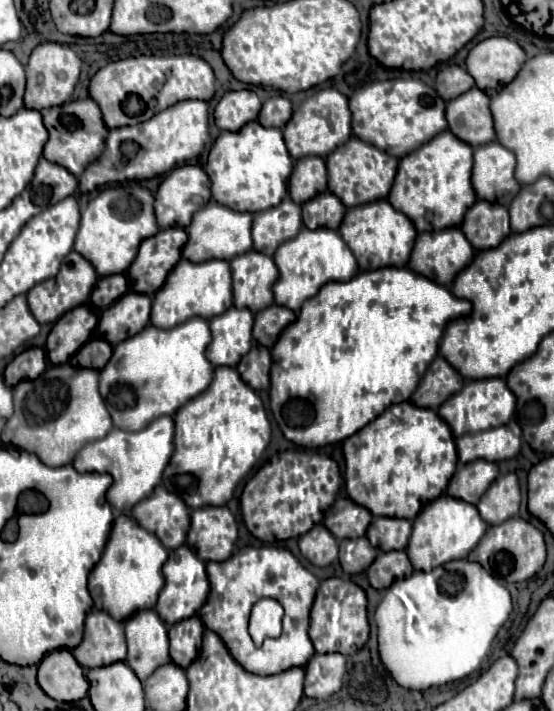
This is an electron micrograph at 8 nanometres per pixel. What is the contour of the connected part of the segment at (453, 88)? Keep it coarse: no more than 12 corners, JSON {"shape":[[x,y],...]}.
{"shape":[[447,65],[437,73],[435,89],[451,101],[475,85],[473,77]]}

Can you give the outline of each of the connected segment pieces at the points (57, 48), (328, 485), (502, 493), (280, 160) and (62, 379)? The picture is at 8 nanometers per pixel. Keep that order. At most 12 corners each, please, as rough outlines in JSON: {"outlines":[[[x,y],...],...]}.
{"outlines":[[[41,43],[27,69],[25,107],[63,105],[81,59],[67,45]],[[283,451],[243,487],[265,543],[319,525],[341,485],[325,455]],[[499,475],[477,509],[489,525],[517,515],[517,475]],[[257,121],[213,143],[219,205],[261,211],[287,193],[281,129]],[[97,371],[13,387],[1,441],[69,465],[113,429]]]}

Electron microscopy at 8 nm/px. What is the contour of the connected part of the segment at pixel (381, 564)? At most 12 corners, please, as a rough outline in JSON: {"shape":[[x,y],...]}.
{"shape":[[405,551],[379,553],[367,569],[373,589],[413,573]]}

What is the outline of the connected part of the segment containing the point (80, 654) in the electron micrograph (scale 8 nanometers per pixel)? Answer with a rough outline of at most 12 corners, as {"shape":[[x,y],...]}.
{"shape":[[89,611],[73,657],[81,667],[125,661],[125,631]]}

